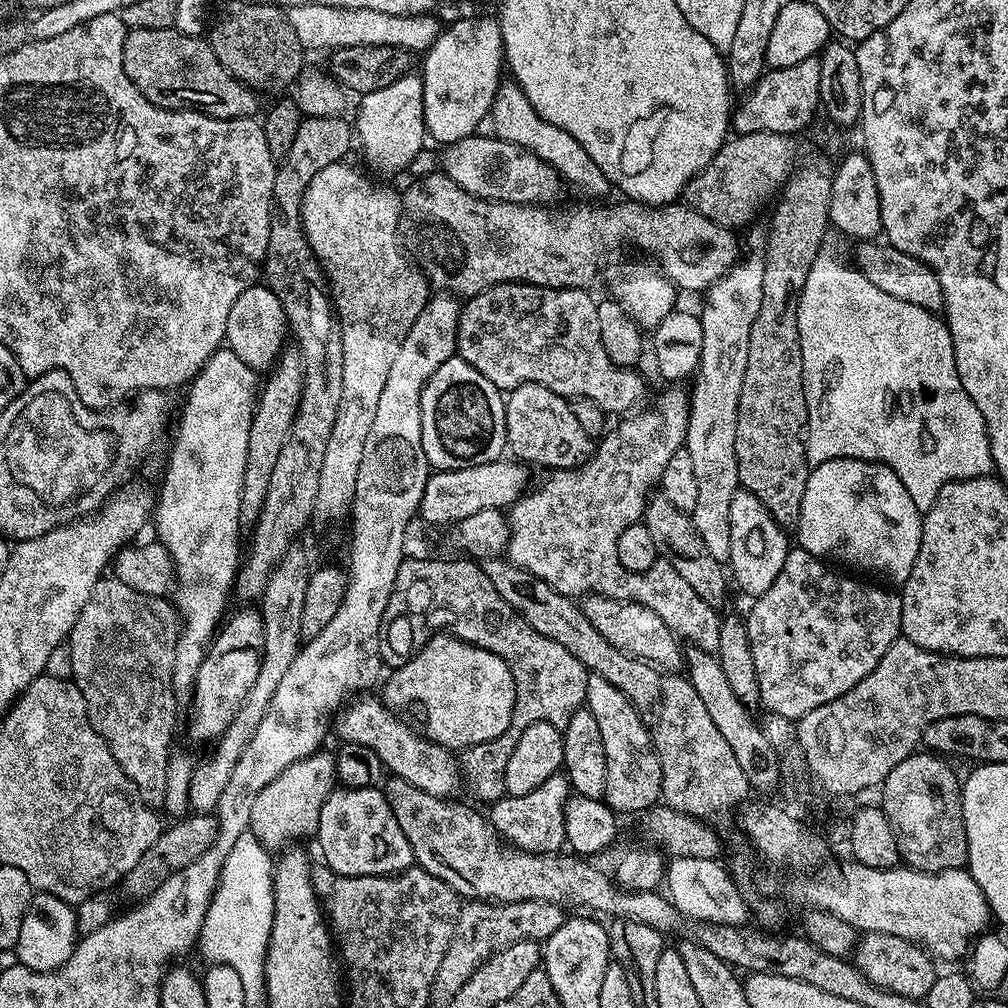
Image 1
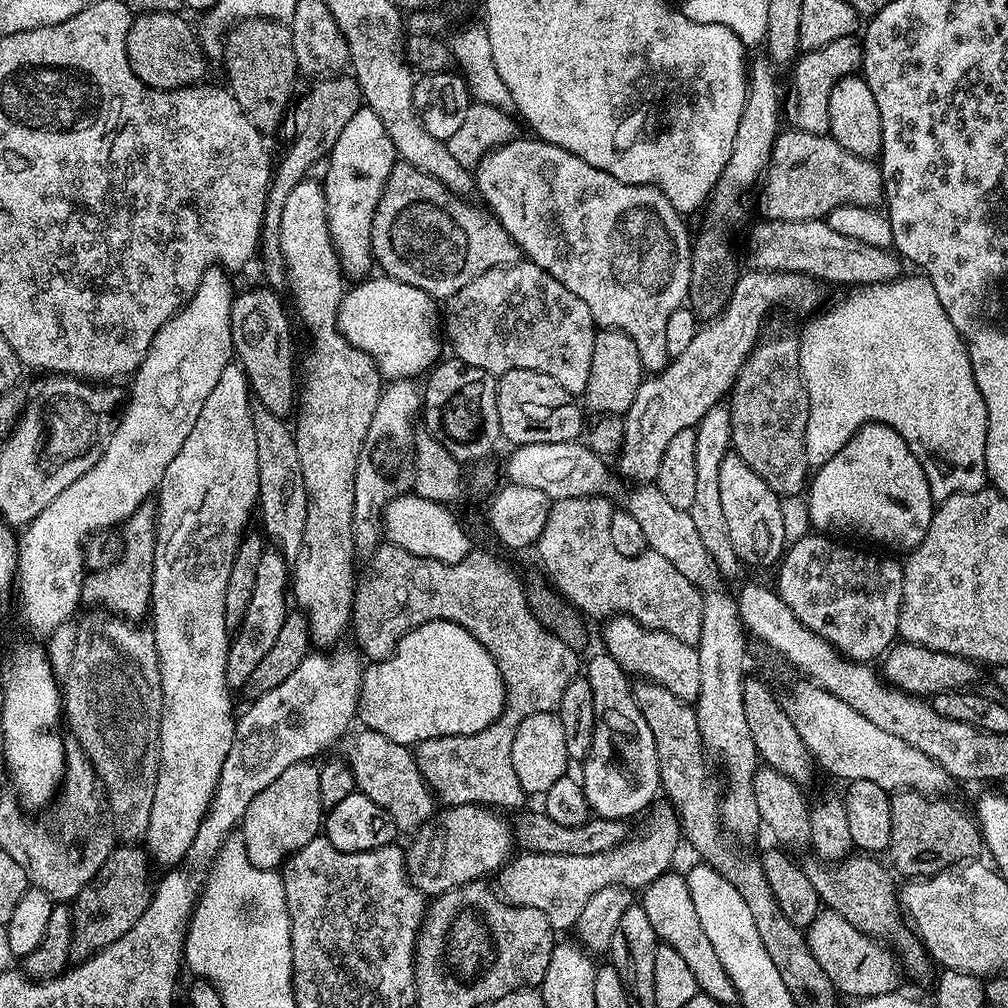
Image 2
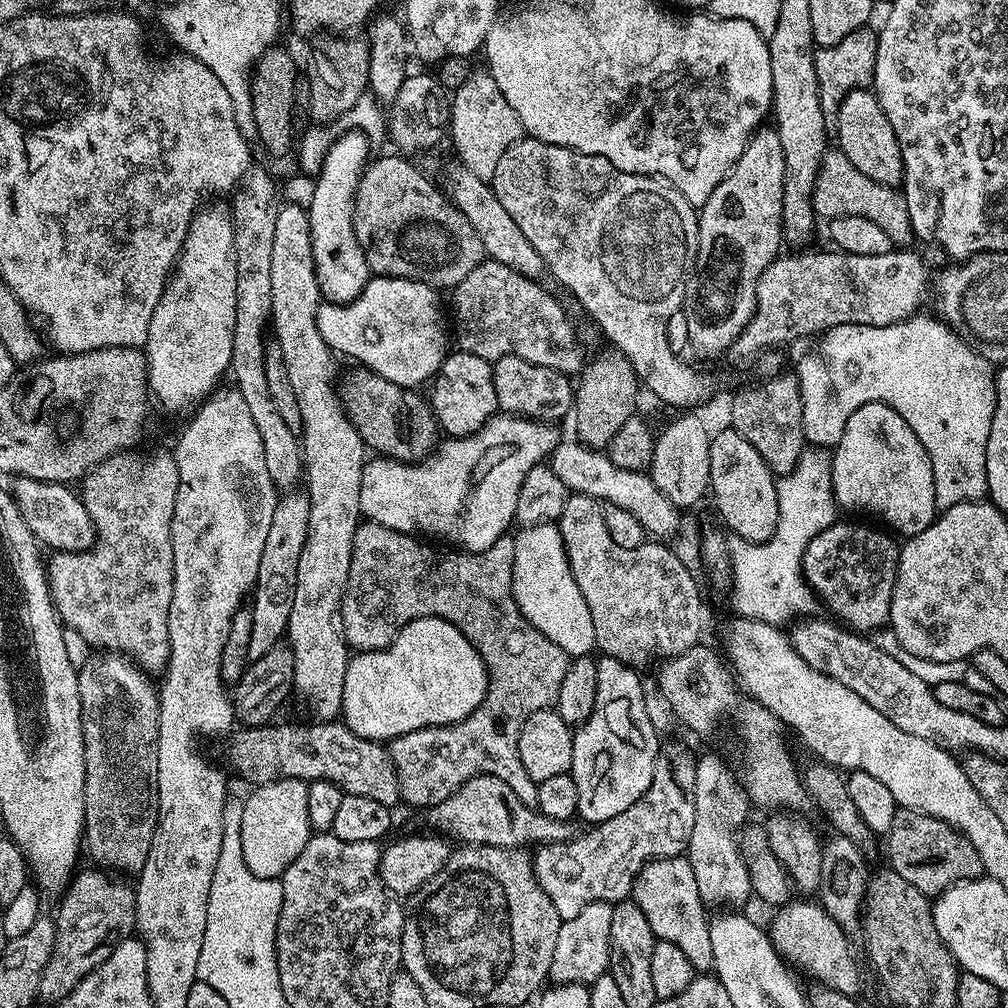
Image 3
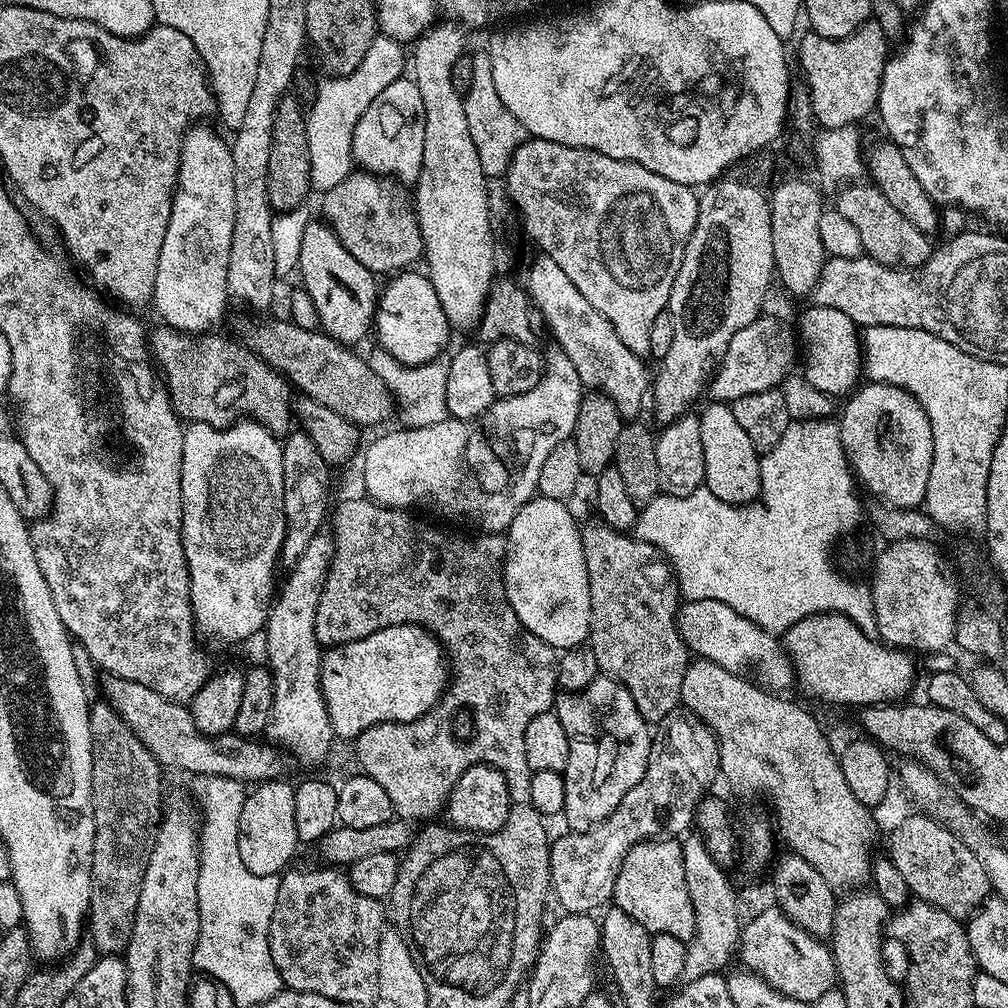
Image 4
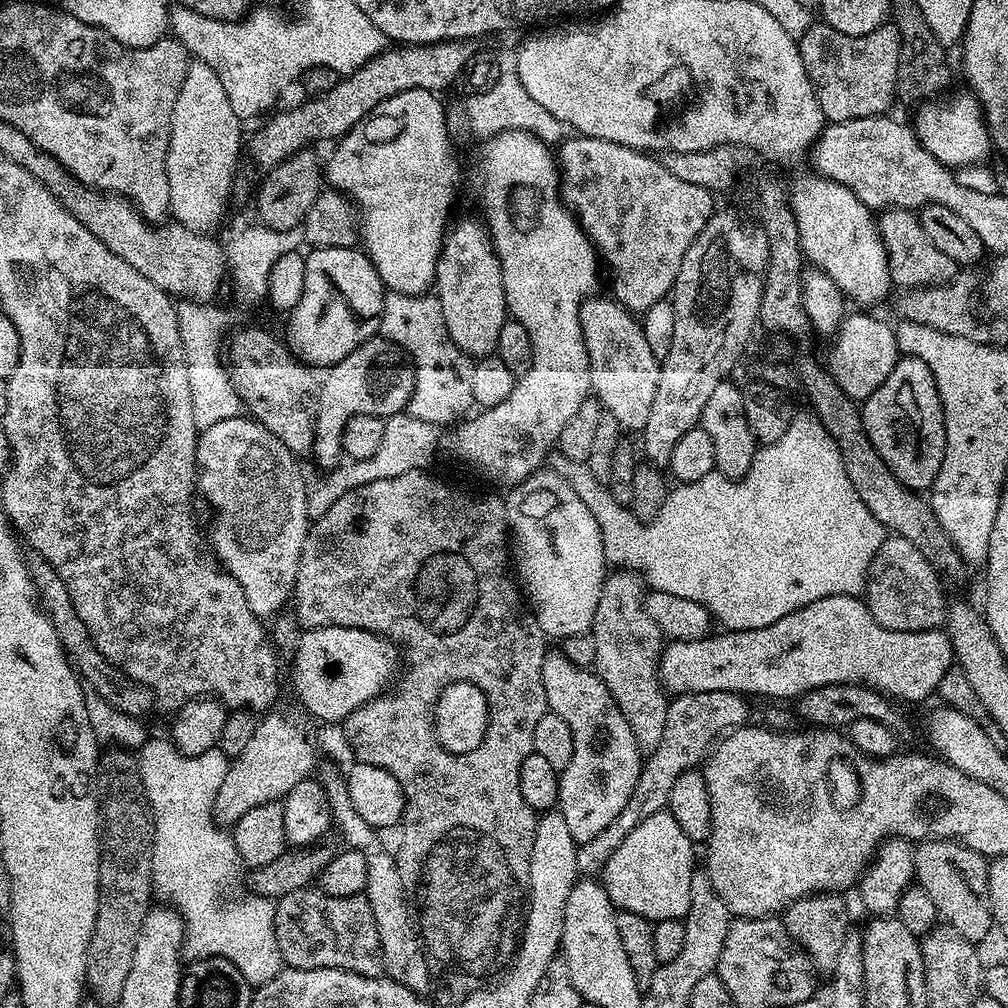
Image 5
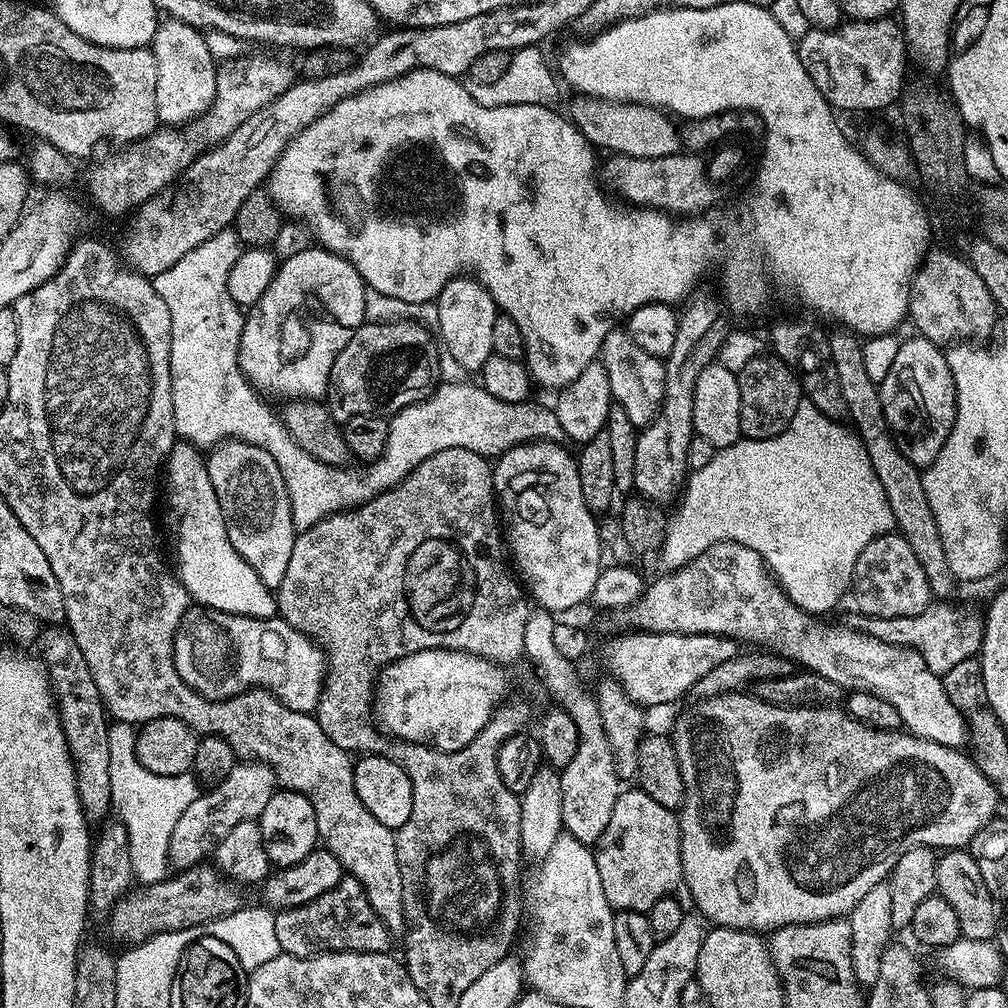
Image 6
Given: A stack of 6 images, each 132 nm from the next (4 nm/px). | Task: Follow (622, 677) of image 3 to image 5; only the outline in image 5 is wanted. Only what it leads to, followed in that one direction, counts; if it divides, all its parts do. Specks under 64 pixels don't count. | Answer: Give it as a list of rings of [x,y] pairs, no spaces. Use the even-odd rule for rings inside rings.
[[[545,651],[540,661],[540,677],[542,690],[546,690],[548,711],[567,722],[573,734],[573,757],[570,758],[569,765],[559,773],[558,811],[562,814],[562,818],[566,818],[566,826],[570,830],[572,839],[577,845],[583,846],[598,838],[602,830],[615,824],[621,810],[627,806],[640,777],[642,754],[634,742],[628,721],[618,710],[612,695],[608,693],[595,671],[574,666],[574,662],[570,662],[570,658],[566,658],[563,651]]]

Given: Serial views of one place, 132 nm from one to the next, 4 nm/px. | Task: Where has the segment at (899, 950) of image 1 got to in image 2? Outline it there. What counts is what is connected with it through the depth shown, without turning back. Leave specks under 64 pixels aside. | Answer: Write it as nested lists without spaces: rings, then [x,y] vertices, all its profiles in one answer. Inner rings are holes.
[[[820,911],[806,930],[806,935],[814,958],[818,958],[818,966],[830,974],[837,993],[863,998],[895,992],[901,987],[902,965],[891,947],[881,946],[867,932],[850,926],[850,922],[837,912]]]

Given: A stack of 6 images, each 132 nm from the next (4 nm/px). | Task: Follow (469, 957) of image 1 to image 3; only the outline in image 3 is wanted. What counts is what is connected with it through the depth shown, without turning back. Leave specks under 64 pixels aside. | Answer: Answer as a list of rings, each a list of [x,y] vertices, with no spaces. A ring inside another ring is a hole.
[[[665,739],[656,755],[654,778],[650,778],[650,786],[634,806],[622,810],[622,814],[614,814],[614,818],[605,824],[589,827],[581,836],[553,843],[545,847],[544,852],[535,853],[536,879],[554,902],[561,921],[574,918],[578,910],[586,910],[594,902],[613,905],[629,899],[632,883],[642,866],[658,856],[679,856],[690,842],[690,834],[694,831],[694,806],[696,805],[696,763],[698,753],[684,740]]]

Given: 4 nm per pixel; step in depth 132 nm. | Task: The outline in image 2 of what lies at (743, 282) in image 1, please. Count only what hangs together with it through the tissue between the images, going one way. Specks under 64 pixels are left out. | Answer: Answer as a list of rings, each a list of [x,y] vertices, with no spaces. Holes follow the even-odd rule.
[[[719,404],[703,416],[695,429],[695,453],[697,455],[697,480],[694,502],[687,509],[694,518],[694,527],[702,537],[710,558],[714,558],[716,569],[721,577],[736,576],[742,571],[742,565],[734,546],[730,542],[730,533],[726,531],[726,513],[722,510],[722,497],[718,490],[719,467],[722,460],[729,455],[732,441],[732,423],[729,410]]]

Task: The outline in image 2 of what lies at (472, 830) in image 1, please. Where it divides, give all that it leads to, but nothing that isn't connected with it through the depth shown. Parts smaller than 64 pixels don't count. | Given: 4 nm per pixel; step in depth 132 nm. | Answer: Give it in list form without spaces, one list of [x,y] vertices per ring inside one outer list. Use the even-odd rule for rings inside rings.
[[[353,731],[343,741],[345,744],[342,752],[343,759],[348,761],[354,774],[357,789],[366,798],[378,802],[378,806],[382,806],[382,810],[390,814],[390,818],[401,833],[415,833],[433,819],[438,801],[418,770],[413,749],[407,744],[390,742],[386,734],[359,731]]]

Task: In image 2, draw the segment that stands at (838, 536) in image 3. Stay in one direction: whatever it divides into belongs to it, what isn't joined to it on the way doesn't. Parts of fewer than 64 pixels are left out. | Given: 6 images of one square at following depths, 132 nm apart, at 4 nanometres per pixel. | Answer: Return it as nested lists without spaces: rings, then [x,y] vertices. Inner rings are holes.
[[[809,534],[791,541],[778,564],[780,573],[774,583],[775,591],[800,619],[802,626],[827,640],[841,656],[857,662],[879,661],[898,640],[904,569],[899,559],[896,561],[888,556],[855,552],[836,540],[839,539],[828,534]]]

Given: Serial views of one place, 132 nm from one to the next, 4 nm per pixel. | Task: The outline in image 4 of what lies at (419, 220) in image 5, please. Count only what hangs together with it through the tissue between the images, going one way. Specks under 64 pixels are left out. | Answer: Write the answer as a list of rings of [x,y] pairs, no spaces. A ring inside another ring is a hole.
[[[412,79],[407,84],[399,84],[396,80],[393,84],[388,84],[384,90],[376,98],[367,110],[360,116],[355,124],[352,134],[352,159],[357,165],[361,164],[363,171],[368,174],[379,174],[381,177],[388,178],[392,174],[388,168],[392,168],[392,164],[396,164],[396,176],[404,172],[404,176],[412,176],[412,156],[408,156],[408,148],[404,148],[404,152],[392,152],[392,140],[388,140],[388,136],[400,136],[400,132],[404,132],[404,136],[408,136],[408,128],[404,128],[404,124],[408,124],[408,112],[400,112],[400,108],[396,108],[396,104],[392,104],[392,100],[404,100],[404,104],[400,104],[400,108],[412,108],[412,112],[423,110],[422,88],[415,85]],[[384,108],[396,108],[396,112],[392,112],[392,120],[384,120],[384,116],[380,116],[380,112],[384,112]]]

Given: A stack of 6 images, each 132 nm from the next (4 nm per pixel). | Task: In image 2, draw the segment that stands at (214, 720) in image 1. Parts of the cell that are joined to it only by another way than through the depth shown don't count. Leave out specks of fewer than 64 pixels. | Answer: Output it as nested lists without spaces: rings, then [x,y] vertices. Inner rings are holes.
[[[265,550],[262,562],[258,566],[258,583],[254,586],[254,598],[250,600],[248,613],[244,616],[239,628],[235,629],[228,646],[226,658],[226,678],[232,690],[243,689],[248,683],[250,674],[266,658],[266,653],[274,646],[282,622],[290,611],[290,564],[283,552]],[[288,563],[288,564],[287,564]]]

